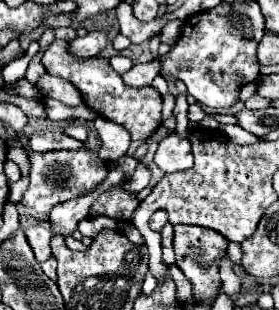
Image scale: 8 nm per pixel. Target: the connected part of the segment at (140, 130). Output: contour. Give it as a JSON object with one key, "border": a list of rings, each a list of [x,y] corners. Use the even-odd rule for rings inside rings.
{"border":[[[54,40],[52,46],[49,46],[44,53],[42,63],[50,76],[60,76],[60,78],[72,82],[80,90],[84,104],[92,112],[124,126],[130,132],[132,140],[144,142],[148,138],[148,134],[154,132],[162,124],[162,118],[160,118],[162,96],[160,96],[160,92],[154,90],[152,86],[142,86],[142,88],[128,86],[122,80],[122,76],[118,72],[114,72],[108,58],[94,56],[90,60],[78,60],[78,56],[72,56],[72,52],[68,52],[66,40]]]}

